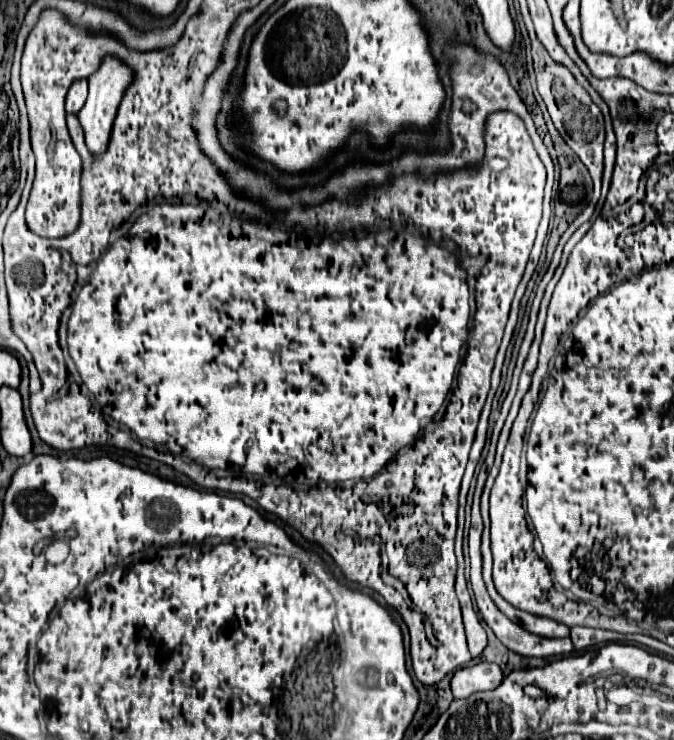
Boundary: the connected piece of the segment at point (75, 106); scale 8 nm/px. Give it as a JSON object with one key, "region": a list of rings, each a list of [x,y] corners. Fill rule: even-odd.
{"region":[[[77,80],[73,82],[73,86],[69,88],[67,100],[65,100],[65,110],[67,114],[77,114],[87,98],[87,80]]]}

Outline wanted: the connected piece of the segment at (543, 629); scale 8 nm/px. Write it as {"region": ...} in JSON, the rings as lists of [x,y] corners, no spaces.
{"region":[[[483,576],[483,580],[485,580],[485,584],[487,584],[487,588],[489,588],[489,594],[493,596],[493,602],[497,604],[497,608],[499,608],[505,616],[509,616],[515,624],[521,624],[525,630],[529,630],[529,632],[533,632],[533,634],[547,636],[547,638],[565,638],[565,636],[569,636],[569,628],[567,628],[565,624],[555,622],[555,620],[551,620],[551,618],[533,616],[533,614],[529,614],[529,612],[517,610],[515,606],[511,606],[509,602],[505,602],[505,600],[497,594],[491,576]]]}

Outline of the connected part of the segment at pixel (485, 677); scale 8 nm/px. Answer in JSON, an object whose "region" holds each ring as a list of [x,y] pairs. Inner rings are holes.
{"region":[[[479,662],[469,668],[461,668],[451,678],[451,690],[455,698],[469,698],[481,690],[493,690],[501,684],[503,672],[497,664]]]}

